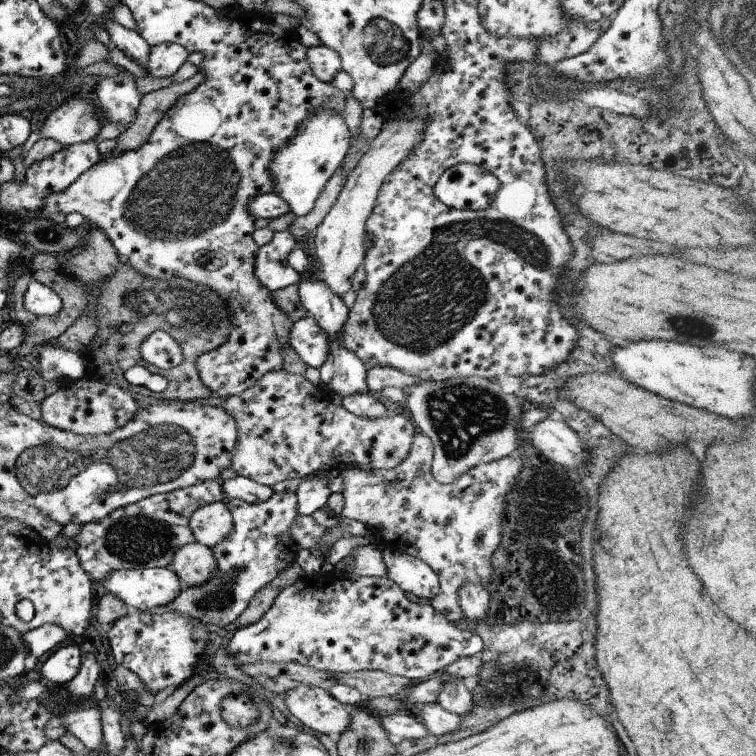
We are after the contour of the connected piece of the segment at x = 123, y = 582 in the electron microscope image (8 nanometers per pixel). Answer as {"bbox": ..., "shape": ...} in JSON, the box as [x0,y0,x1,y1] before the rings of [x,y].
{"bbox":[102,567,183,612],"shape":[[[166,567],[112,571],[103,582],[102,587],[111,595],[121,598],[128,607],[148,612],[164,610],[164,607],[169,605],[183,589],[178,576],[170,568]]]}

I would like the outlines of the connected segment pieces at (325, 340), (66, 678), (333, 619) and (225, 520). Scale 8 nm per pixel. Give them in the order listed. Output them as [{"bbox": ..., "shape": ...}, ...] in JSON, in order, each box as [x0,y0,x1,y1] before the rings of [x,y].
[{"bbox":[289,316,331,369],"shape":[[[310,316],[297,320],[289,334],[289,344],[307,366],[319,369],[328,358],[331,340],[327,332]]]},{"bbox":[38,645,81,687],"shape":[[[78,645],[60,646],[40,668],[38,677],[52,687],[70,682],[80,670],[81,648]]]},{"bbox":[222,569,484,682],"shape":[[[329,569],[319,571],[315,574],[293,579],[284,590],[281,590],[274,599],[272,606],[254,624],[239,629],[231,640],[226,641],[222,652],[237,658],[240,666],[249,665],[253,662],[277,662],[277,663],[300,663],[311,666],[321,671],[331,673],[353,673],[356,671],[386,671],[393,675],[400,675],[411,679],[413,682],[430,679],[440,674],[449,664],[456,662],[459,658],[480,654],[484,650],[483,640],[477,634],[460,630],[456,623],[451,623],[444,615],[436,612],[432,605],[411,602],[404,595],[404,591],[393,580],[388,577],[353,577],[350,575],[332,575]]]},{"bbox":[189,499,233,549],"shape":[[[226,499],[200,507],[189,520],[196,542],[213,549],[227,539],[233,529],[233,516]]]}]

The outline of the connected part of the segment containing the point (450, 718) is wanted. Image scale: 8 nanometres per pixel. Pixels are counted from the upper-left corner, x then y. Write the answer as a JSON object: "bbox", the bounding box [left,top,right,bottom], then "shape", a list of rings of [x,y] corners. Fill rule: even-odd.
{"bbox":[417,702,461,735],"shape":[[[438,702],[417,708],[417,714],[432,735],[448,735],[461,727],[461,716],[448,712]]]}

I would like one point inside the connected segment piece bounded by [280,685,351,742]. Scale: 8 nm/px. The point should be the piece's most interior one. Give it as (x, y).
(316, 708)

